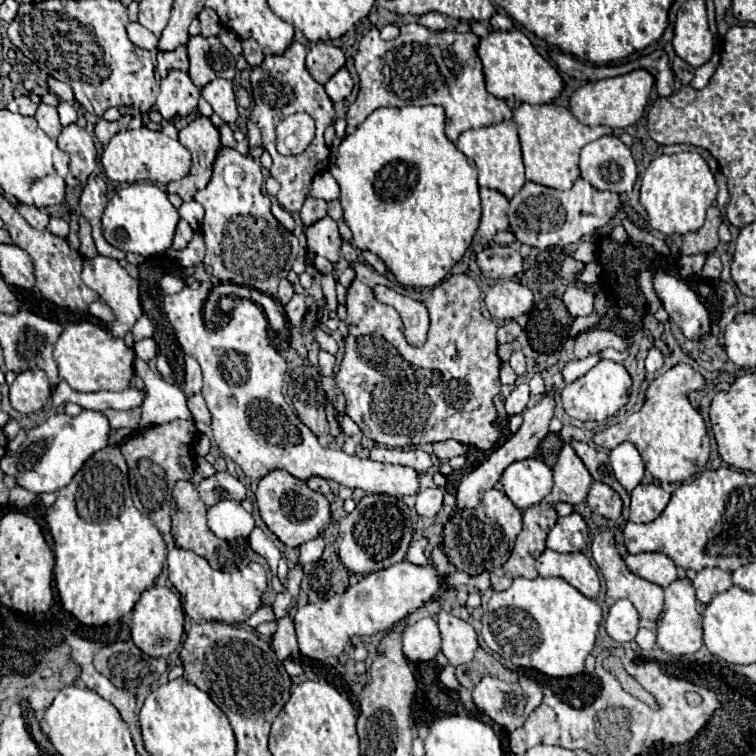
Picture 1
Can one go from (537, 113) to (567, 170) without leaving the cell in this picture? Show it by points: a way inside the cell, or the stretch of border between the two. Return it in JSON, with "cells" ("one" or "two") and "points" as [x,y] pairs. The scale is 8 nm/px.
{"cells":"one","points":[[562,151]]}

